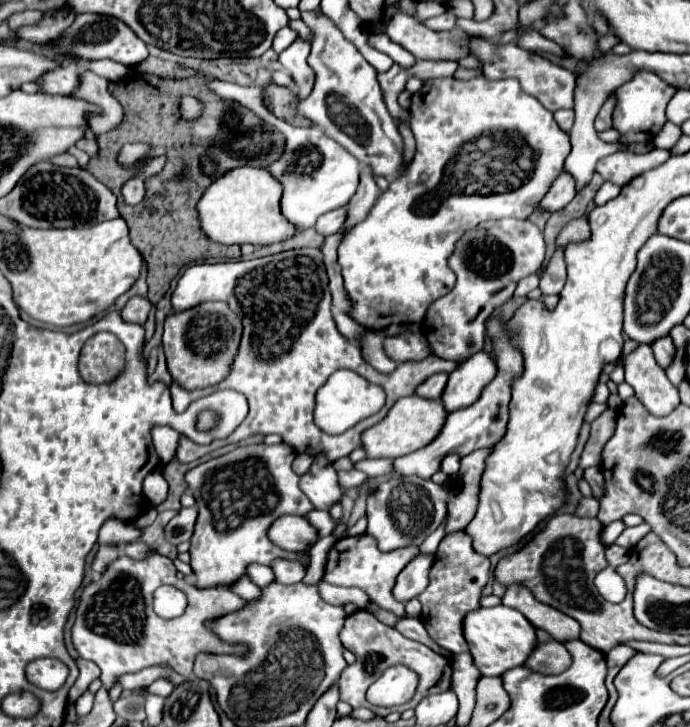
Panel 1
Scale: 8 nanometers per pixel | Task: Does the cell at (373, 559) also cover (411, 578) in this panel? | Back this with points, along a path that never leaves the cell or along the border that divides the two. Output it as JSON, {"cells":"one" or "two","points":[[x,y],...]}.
{"cells":"two","points":[[404,603],[399,602],[393,596],[392,591],[399,574],[420,553]]}

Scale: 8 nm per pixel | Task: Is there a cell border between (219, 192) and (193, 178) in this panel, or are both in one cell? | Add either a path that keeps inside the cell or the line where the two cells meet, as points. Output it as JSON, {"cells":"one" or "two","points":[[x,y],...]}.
{"cells":"two","points":[[235,245],[215,242],[203,232],[198,213],[199,200],[207,191],[207,188],[217,181],[217,178],[235,168],[249,165],[269,169]]}

